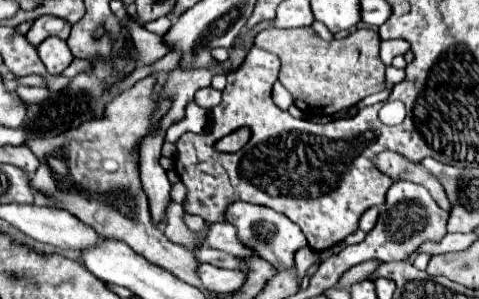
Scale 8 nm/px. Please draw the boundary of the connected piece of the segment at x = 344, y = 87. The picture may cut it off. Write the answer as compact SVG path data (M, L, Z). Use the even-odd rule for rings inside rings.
M300 27L300 29L264 29L256 35L254 45L270 51L274 55L280 57L282 61L282 69L280 69L280 83L292 93L294 97L294 105L298 109L302 109L304 113L326 113L326 115L334 115L342 109L350 109L356 103L360 103L364 97L374 95L378 91L386 89L386 81L384 81L384 63L380 61L378 49L380 49L380 35L372 29L358 29L354 31L350 37L346 39L334 39L334 41L324 41L318 37L318 33L312 27Z

